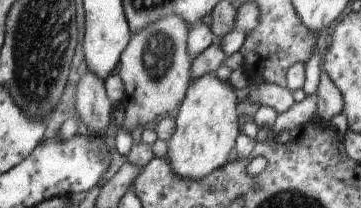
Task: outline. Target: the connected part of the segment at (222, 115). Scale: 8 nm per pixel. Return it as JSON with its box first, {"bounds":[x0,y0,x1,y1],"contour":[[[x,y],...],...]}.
{"bounds":[165,72,239,179],"contour":[[[214,72],[190,79],[183,100],[173,113],[174,131],[166,142],[165,158],[169,159],[173,174],[182,179],[203,179],[231,159],[239,133],[236,100],[232,86],[227,81],[219,80]]]}

